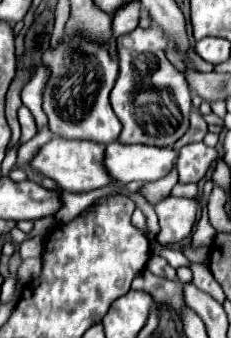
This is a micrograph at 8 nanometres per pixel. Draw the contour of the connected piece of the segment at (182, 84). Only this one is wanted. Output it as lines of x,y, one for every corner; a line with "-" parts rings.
158,27
150,29
134,29
132,33
120,35
116,39
118,55
120,55
120,75
118,81
110,93
110,103
116,113
116,117
122,123
122,133
118,137
120,143
142,143
142,145
154,145
154,147
170,147
174,145
190,127
190,109
192,109
192,95
190,87
186,83
186,77
166,59
164,49
168,41

